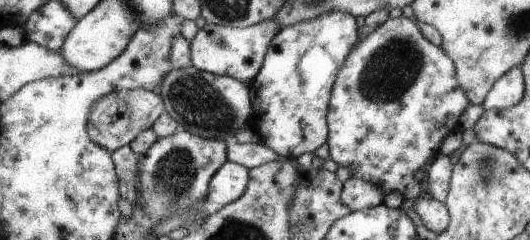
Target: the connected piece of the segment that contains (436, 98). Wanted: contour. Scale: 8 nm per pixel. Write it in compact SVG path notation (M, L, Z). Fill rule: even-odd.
M402 16L399 18L388 18L385 22L376 26L371 32L368 32L364 38L359 38L352 50L346 54L346 58L344 58L344 62L342 62L342 66L340 66L340 70L338 70L338 74L336 74L334 78L328 102L328 113L326 114L328 160L334 161L338 167L349 167L352 174L351 176L358 176L358 178L366 180L369 184L374 184L374 187L378 188L383 196L394 190L394 192L399 192L402 195L403 200L414 200L414 198L421 197L422 193L427 192L428 182L426 182L426 172L436 154L438 154L438 144L440 144L442 138L457 131L459 116L468 105L464 94L462 94L462 90L458 88L453 62L440 50L440 47L431 44L426 38L422 37L422 34L418 32L418 26L416 26L414 20L403 18ZM418 170L424 172L424 178L422 178L422 180L416 180L416 178L414 178L414 174L416 174Z

